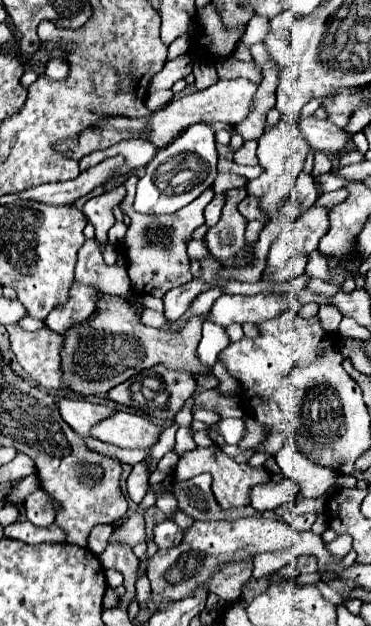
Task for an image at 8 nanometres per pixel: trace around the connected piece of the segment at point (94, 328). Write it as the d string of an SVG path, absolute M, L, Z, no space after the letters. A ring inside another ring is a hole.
M98 291L94 313L62 333L62 383L74 393L94 397L98 393L108 393L112 387L120 385L132 375L158 363L170 369L190 369L194 375L206 373L206 369L196 359L202 319L202 315L194 315L178 331L170 331L166 327L154 329L140 321L136 309L128 299Z

